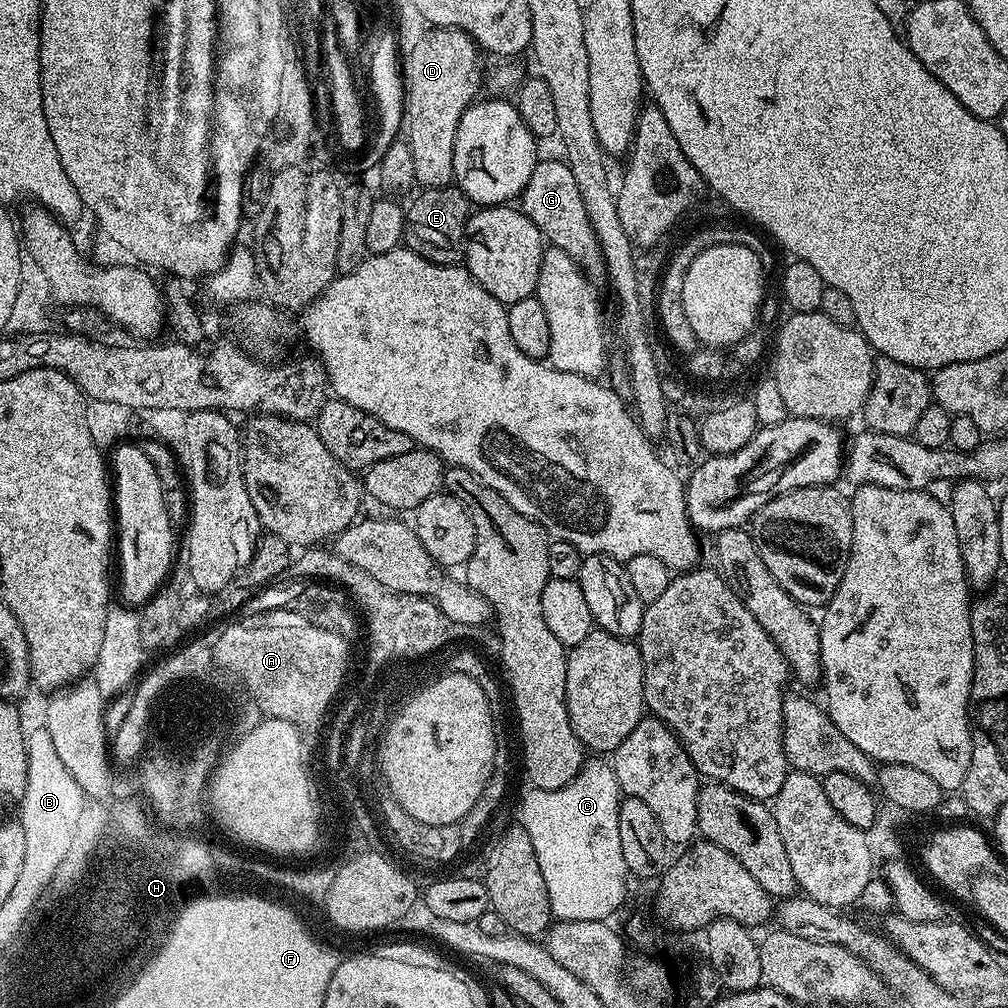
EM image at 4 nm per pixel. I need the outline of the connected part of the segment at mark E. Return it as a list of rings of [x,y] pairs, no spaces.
[[[424,188],[421,196],[404,213],[403,243],[414,254],[435,264],[459,265],[464,258],[464,228],[468,225],[470,201],[459,188]]]

